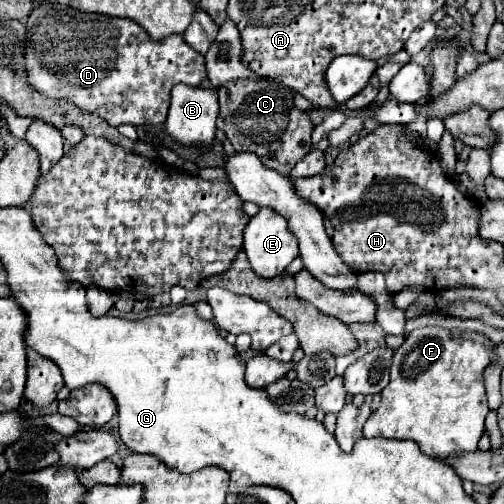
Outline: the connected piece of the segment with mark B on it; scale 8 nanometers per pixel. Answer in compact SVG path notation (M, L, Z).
M176 84L172 88L166 130L174 140L182 144L210 144L216 132L216 118L218 118L218 94L214 88L186 84Z

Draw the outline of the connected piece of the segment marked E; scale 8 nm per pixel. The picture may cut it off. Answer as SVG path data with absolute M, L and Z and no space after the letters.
M262 206L256 216L250 218L244 228L244 252L252 264L252 270L260 274L260 278L274 278L286 270L286 266L298 256L298 238L292 234L288 222L276 210Z

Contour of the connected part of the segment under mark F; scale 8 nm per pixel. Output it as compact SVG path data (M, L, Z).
M440 326L416 328L394 352L390 384L382 390L380 406L364 424L364 436L414 440L432 458L476 452L488 414L484 370L496 362L496 344L480 332Z

